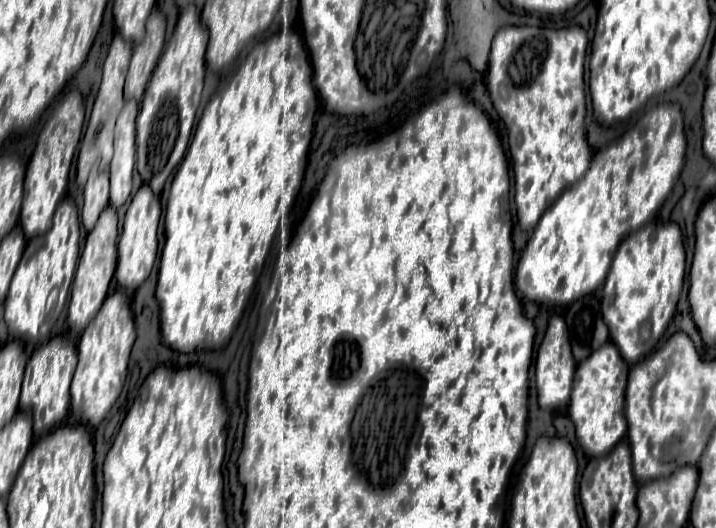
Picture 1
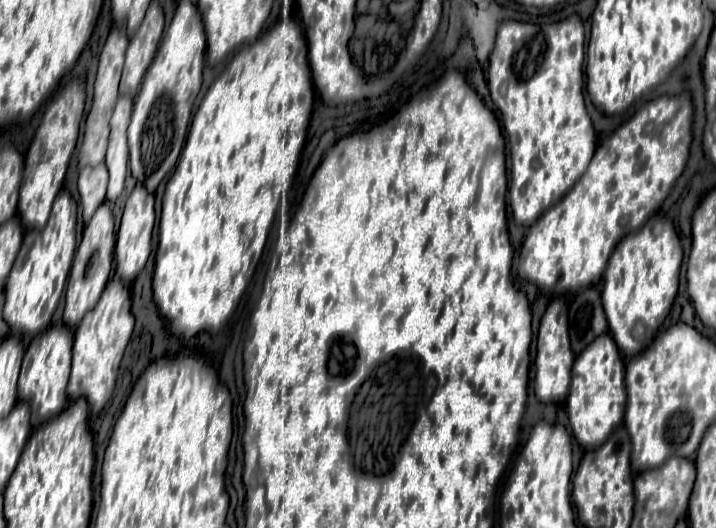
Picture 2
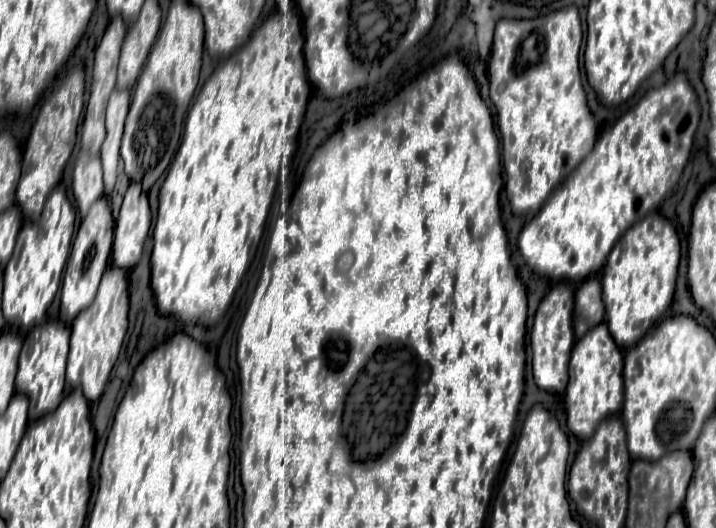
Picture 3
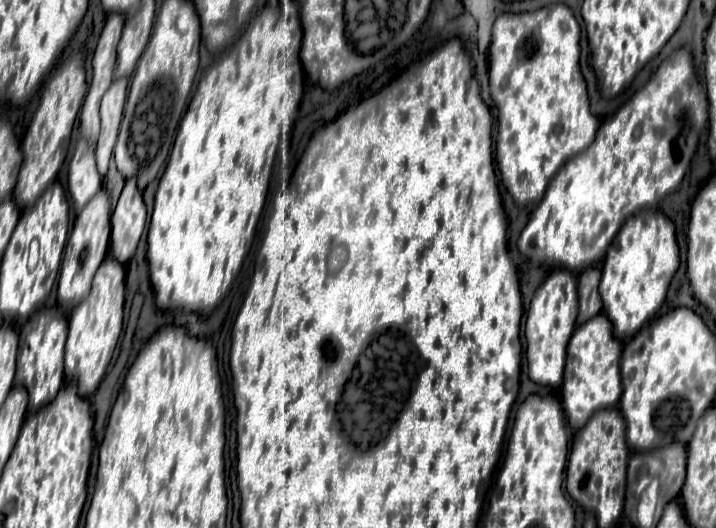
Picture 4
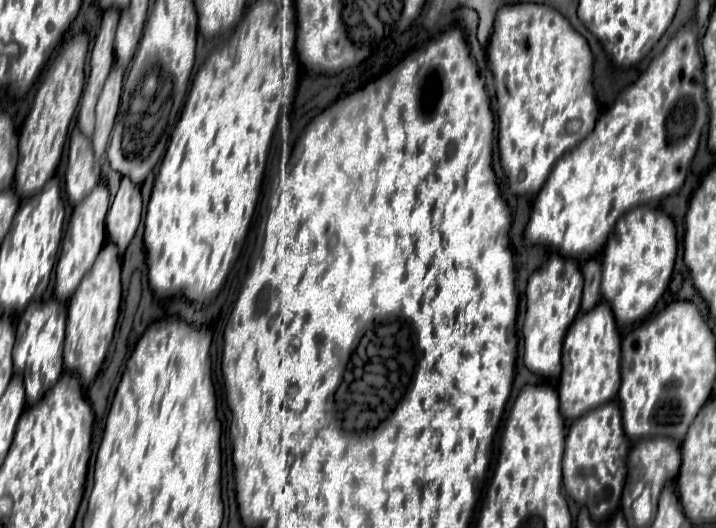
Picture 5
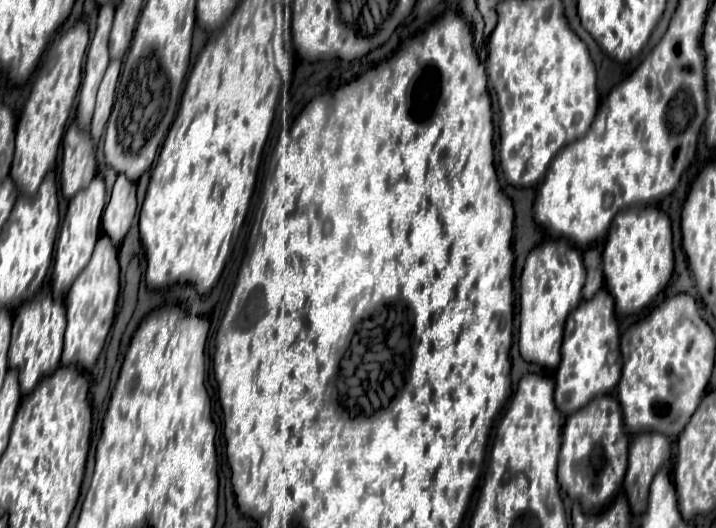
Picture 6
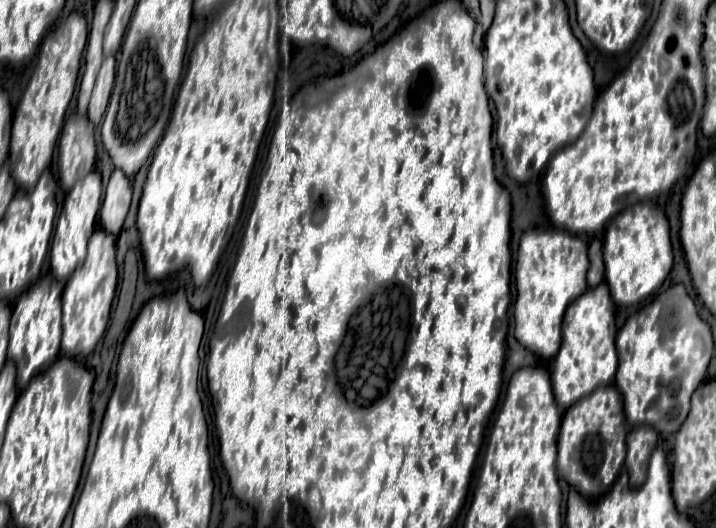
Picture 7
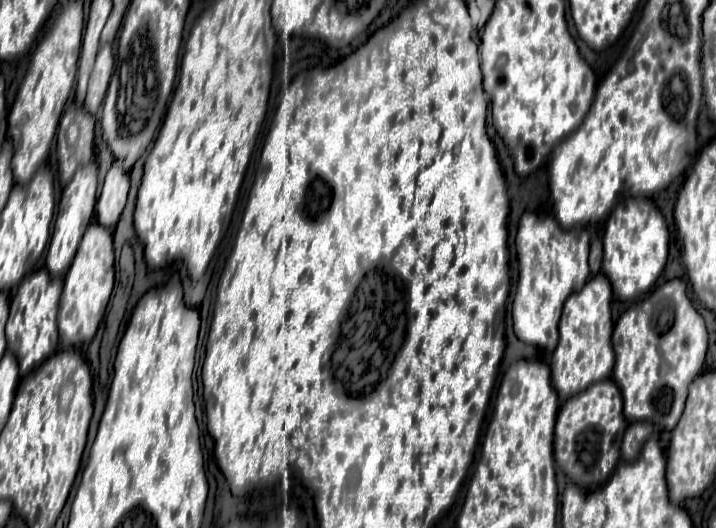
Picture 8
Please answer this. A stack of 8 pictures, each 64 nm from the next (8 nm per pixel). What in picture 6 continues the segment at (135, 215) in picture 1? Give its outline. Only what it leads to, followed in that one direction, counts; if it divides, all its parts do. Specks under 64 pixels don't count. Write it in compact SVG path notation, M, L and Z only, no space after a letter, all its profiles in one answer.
M118 174L110 200L102 214L102 228L104 234L114 240L116 246L120 246L124 234L130 228L130 222L136 212L136 186L126 176Z

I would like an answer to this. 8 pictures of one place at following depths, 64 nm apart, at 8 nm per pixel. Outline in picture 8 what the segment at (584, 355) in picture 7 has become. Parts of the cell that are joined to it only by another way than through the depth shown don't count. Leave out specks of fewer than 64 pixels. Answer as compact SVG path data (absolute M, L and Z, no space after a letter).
M604 274L592 276L582 292L572 292L570 300L566 300L566 308L562 310L562 320L558 324L560 340L558 348L552 354L552 384L560 396L560 400L568 400L578 394L592 382L608 378L614 366L614 350L612 350L612 312L610 312L610 282Z

